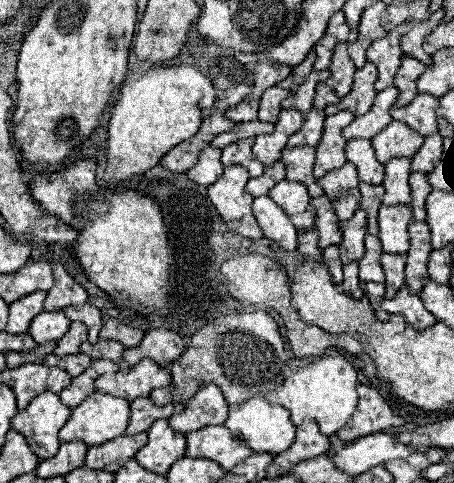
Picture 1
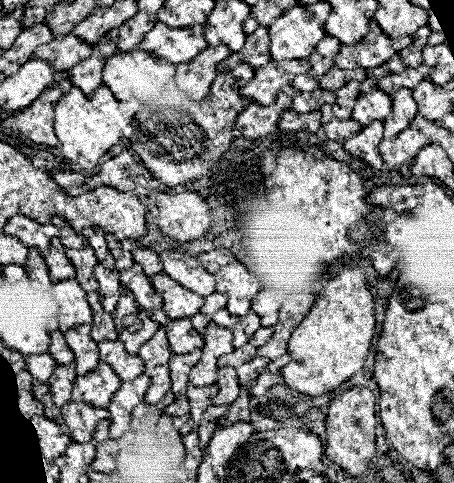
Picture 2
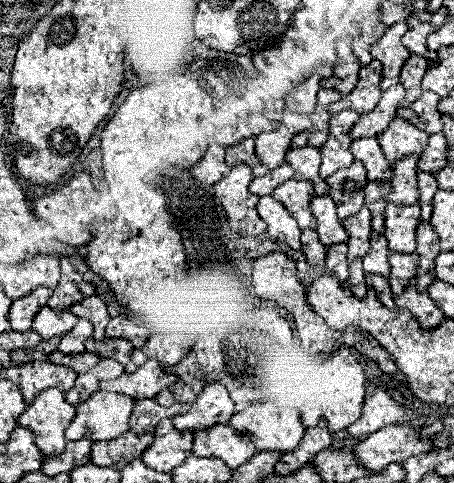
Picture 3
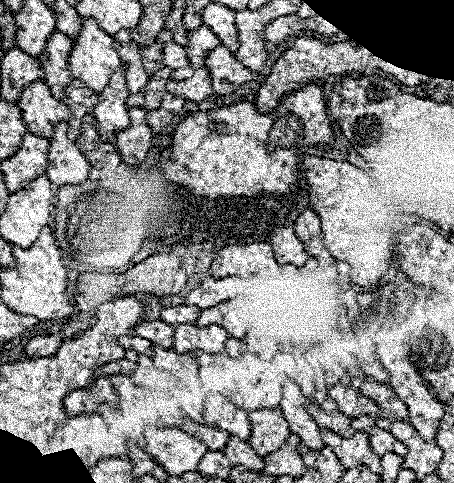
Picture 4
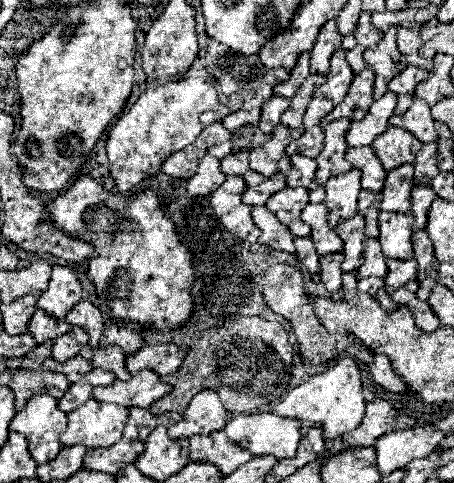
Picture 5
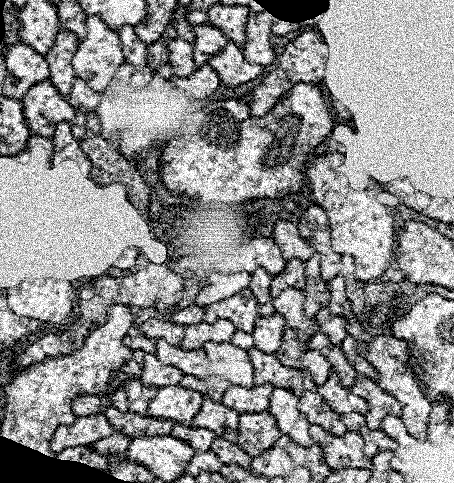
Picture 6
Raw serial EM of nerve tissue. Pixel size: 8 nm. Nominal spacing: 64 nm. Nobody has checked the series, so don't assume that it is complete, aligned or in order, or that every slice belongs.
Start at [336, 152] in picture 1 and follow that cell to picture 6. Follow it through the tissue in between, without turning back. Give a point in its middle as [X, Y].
[266, 370]

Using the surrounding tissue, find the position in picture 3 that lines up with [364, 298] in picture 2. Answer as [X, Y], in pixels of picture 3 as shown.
[108, 151]

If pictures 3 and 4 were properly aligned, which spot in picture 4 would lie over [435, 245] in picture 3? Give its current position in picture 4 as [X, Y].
[158, 421]

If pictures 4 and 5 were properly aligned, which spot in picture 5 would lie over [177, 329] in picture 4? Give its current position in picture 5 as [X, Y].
[321, 251]

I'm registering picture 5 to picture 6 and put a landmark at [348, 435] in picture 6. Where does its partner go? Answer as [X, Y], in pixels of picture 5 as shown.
[369, 63]

